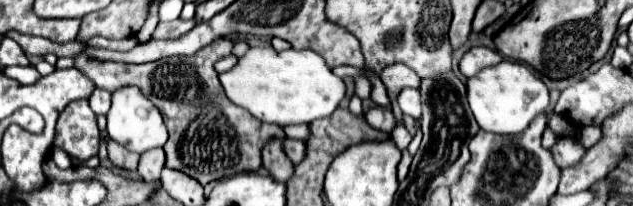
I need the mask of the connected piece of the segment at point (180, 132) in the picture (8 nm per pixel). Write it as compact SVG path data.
M217 38L211 42L211 46L205 46L193 56L171 56L147 64L100 62L84 53L75 56L74 60L75 67L87 74L97 88L113 92L121 86L139 86L143 94L161 110L169 130L169 140L163 146L167 154L167 166L189 174L205 186L211 180L221 180L231 174L257 172L261 168L261 150L265 144L271 138L285 136L281 126L259 122L225 96L213 64L219 58L229 56L231 46L231 40Z

